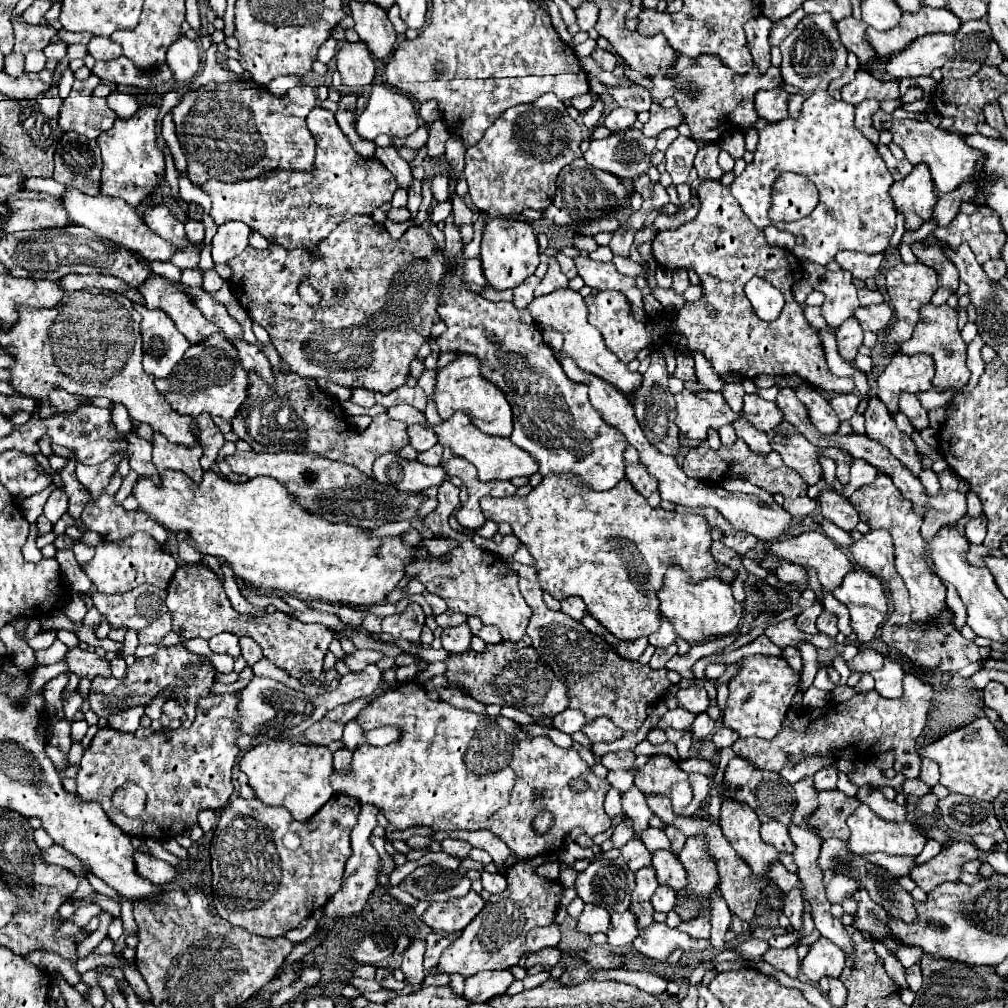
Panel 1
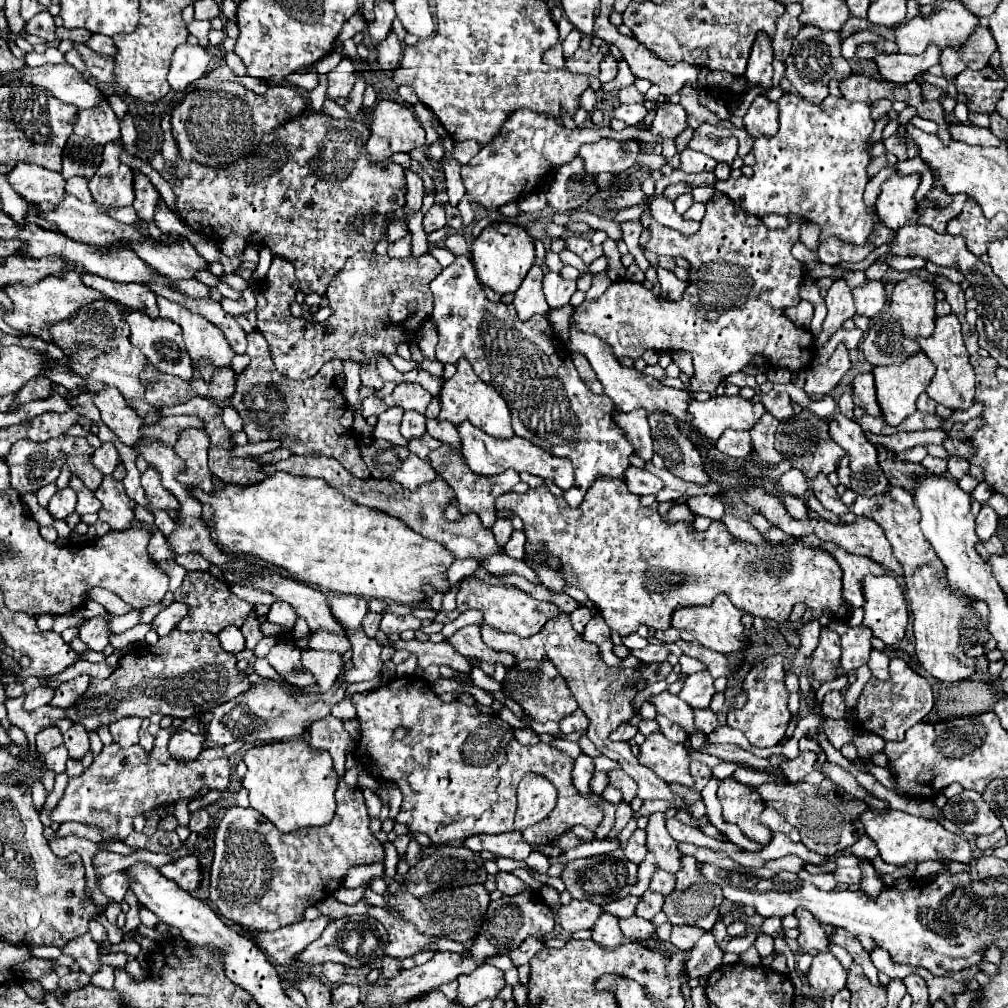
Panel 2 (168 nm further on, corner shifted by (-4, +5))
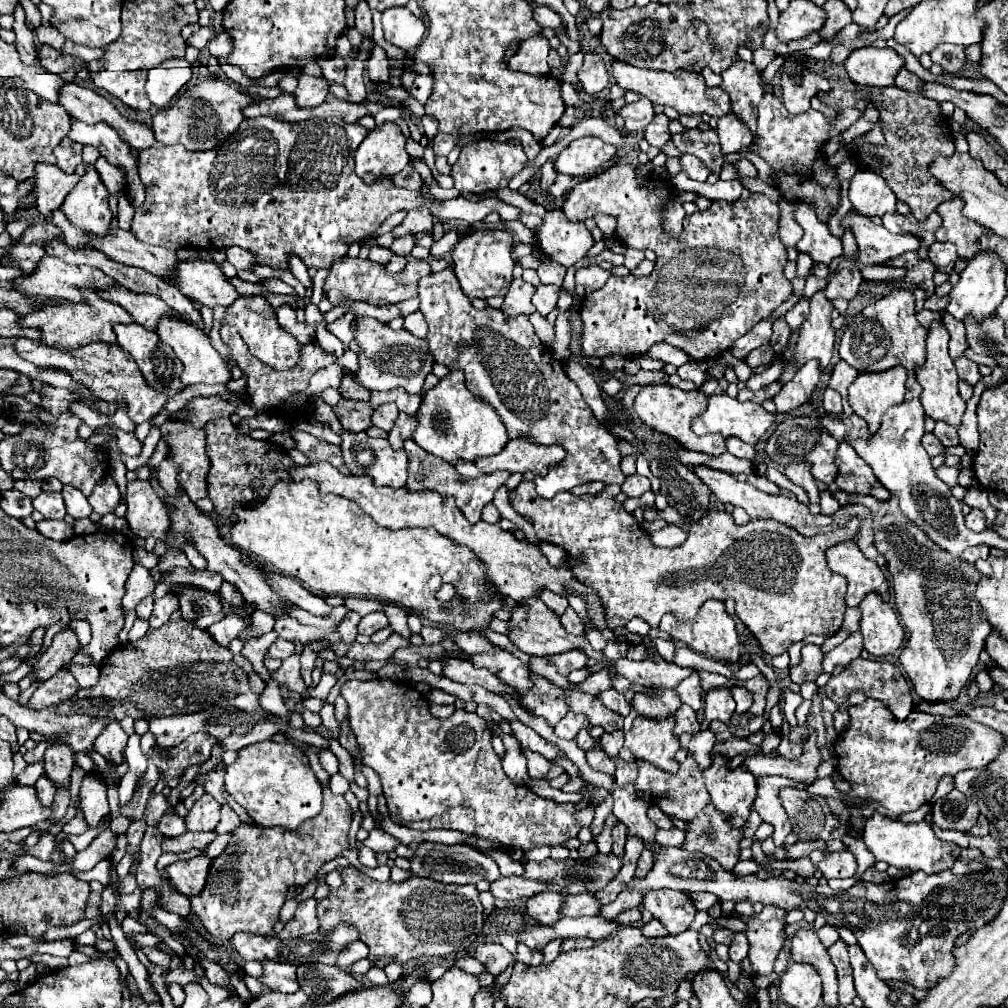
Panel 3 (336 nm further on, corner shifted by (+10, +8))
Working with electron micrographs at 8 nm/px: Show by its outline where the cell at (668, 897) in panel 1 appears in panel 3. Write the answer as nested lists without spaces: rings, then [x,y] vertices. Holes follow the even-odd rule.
[[[643,849],[643,853],[641,853],[641,861],[637,863],[635,877],[637,877],[637,879],[645,879],[647,873],[649,873],[651,869],[653,869],[653,855],[651,855],[647,849]]]

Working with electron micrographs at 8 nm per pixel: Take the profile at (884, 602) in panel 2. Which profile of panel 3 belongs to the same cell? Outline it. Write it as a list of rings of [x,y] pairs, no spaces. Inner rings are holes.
[[[869,593],[859,605],[863,619],[861,619],[861,633],[865,639],[865,649],[875,655],[887,655],[901,647],[905,631],[897,619],[897,613],[883,601],[879,593]]]

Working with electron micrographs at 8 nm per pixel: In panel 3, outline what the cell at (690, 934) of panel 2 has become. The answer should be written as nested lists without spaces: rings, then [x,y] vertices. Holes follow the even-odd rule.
[[[651,919],[647,925],[643,925],[641,931],[645,937],[667,937],[669,935],[669,931],[657,919]]]

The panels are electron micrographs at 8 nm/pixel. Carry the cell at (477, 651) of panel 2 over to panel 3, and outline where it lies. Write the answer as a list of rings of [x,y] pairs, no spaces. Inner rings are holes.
[[[491,649],[491,651],[483,651],[483,653],[473,653],[471,663],[477,667],[489,669],[493,675],[497,675],[503,683],[511,685],[513,689],[529,689],[527,665],[507,651]]]

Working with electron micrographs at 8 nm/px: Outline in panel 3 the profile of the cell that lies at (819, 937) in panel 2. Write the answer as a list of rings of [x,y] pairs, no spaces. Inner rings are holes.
[[[799,929],[791,937],[791,957],[793,961],[811,963],[823,979],[823,1001],[829,1007],[837,1005],[837,977],[835,977],[835,965],[825,949],[825,945],[819,941],[817,933],[811,929]]]

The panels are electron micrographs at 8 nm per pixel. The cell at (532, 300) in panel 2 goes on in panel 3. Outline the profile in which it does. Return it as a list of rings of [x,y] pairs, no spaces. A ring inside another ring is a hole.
[[[521,277],[513,279],[509,293],[505,295],[505,303],[503,303],[503,313],[507,317],[517,317],[517,315],[531,315],[535,313],[531,297],[533,297],[535,287],[529,285],[527,281],[523,281]]]

